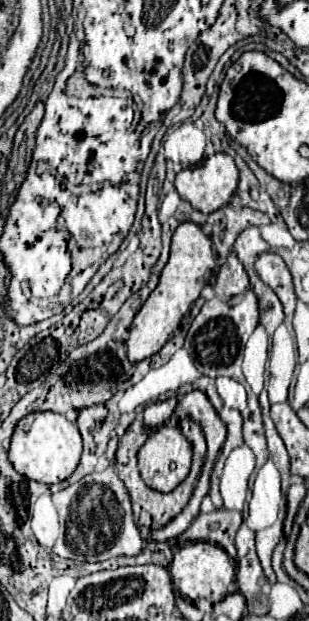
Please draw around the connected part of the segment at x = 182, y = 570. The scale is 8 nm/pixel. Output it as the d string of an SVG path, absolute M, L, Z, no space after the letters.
M187 543L185 547L181 547L175 553L175 557L173 557L171 565L169 565L169 573L171 573L175 589L179 589L179 593L185 599L191 599L191 601L207 599L211 603L219 603L229 593L229 585L235 579L235 563L217 545L211 545L211 543Z

